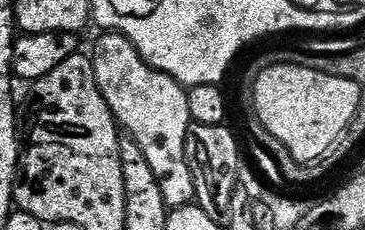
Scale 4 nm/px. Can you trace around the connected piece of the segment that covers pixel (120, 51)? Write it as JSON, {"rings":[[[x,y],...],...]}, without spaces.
{"rings":[[[121,32],[100,34],[90,55],[102,98],[106,98],[117,125],[138,142],[138,150],[146,154],[146,162],[150,162],[158,186],[162,186],[166,206],[171,210],[193,203],[196,198],[194,174],[190,174],[186,162],[186,134],[193,123],[185,85],[170,78],[170,74],[150,67]]]}

